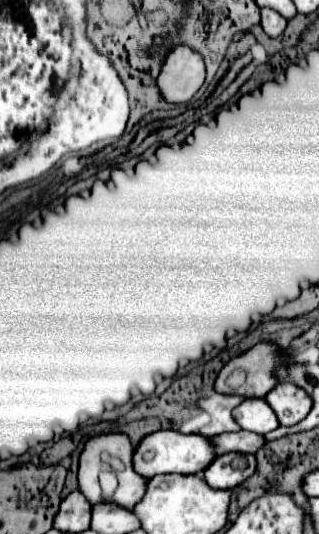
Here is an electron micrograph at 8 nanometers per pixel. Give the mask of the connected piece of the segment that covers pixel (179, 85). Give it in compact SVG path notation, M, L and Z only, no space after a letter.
M176 47L158 77L160 93L166 97L166 101L172 103L184 103L194 97L194 93L204 83L206 71L204 61L198 53L190 51L188 47Z

